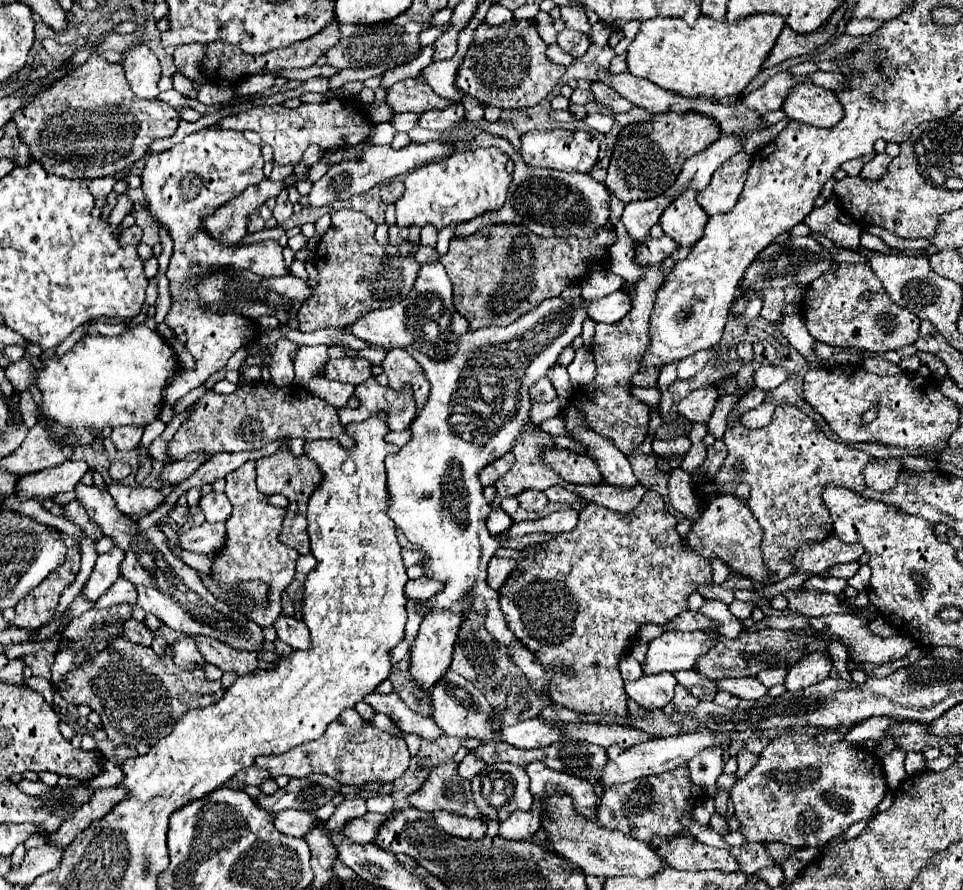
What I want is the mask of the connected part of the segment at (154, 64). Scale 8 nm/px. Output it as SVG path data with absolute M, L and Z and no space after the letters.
M146 44L124 52L122 66L126 70L130 88L138 98L156 98L158 96L160 62Z

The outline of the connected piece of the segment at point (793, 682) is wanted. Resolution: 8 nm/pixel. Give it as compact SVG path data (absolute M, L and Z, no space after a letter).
M812 652L812 656L804 656L804 660L800 660L788 670L784 686L788 692L804 690L812 684L818 684L820 680L826 680L830 670L832 670L830 660L820 652Z

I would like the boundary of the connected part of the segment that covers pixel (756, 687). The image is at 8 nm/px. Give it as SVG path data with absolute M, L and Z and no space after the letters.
M726 678L726 680L716 680L716 688L722 692L728 692L732 696L738 696L742 700L758 700L768 692L758 680L754 678Z

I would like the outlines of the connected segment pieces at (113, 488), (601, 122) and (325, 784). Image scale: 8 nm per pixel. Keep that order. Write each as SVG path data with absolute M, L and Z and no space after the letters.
M110 484L108 492L114 498L118 510L132 516L134 520L154 512L164 502L164 496L152 488L128 488L122 484Z
M595 113L587 115L584 118L584 122L586 122L586 124L588 124L588 126L590 126L592 130L596 130L596 132L602 132L602 134L606 134L606 132L610 132L610 130L612 130L614 119L610 115Z
M314 772L304 778L292 778L286 788L280 788L272 796L260 796L258 804L268 808L268 812L282 812L282 810L316 810L324 804L332 802L332 798L340 792L340 782L322 774Z

